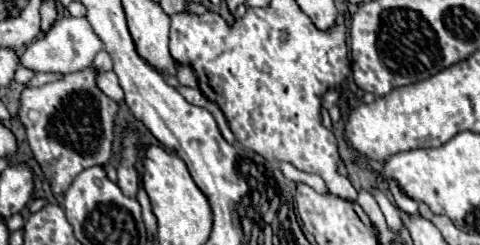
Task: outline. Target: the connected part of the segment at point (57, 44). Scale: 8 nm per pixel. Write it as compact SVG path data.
M74 16L60 18L44 36L36 38L32 44L24 48L24 52L20 54L20 64L32 72L70 74L70 72L78 72L92 66L92 60L102 50L102 46L104 46L102 40L90 28L86 18L74 18Z

